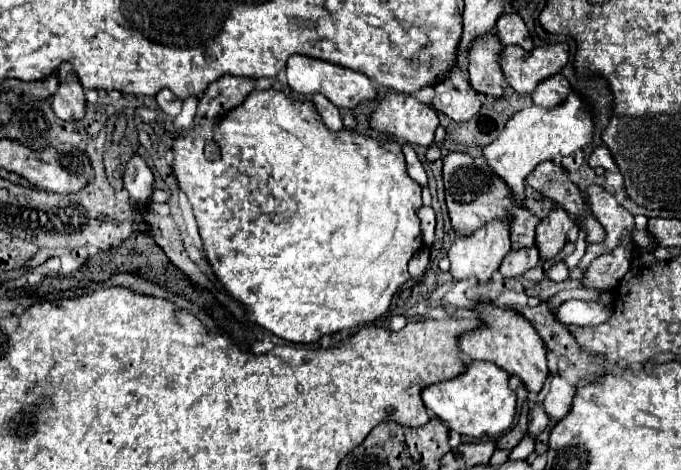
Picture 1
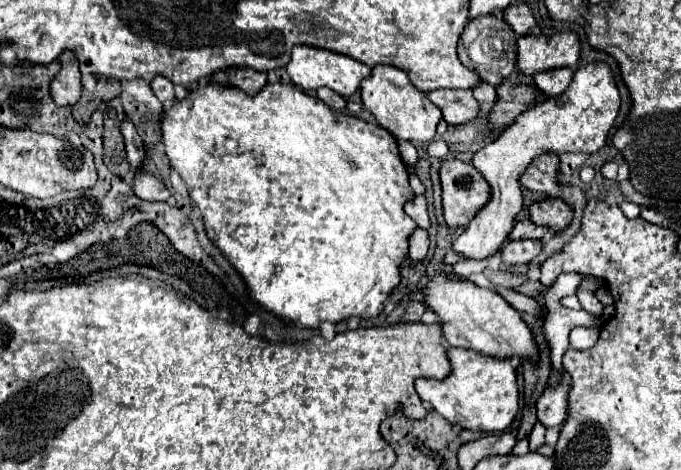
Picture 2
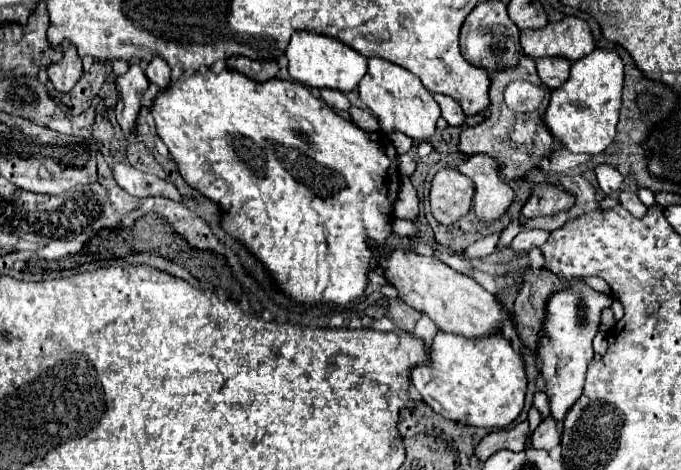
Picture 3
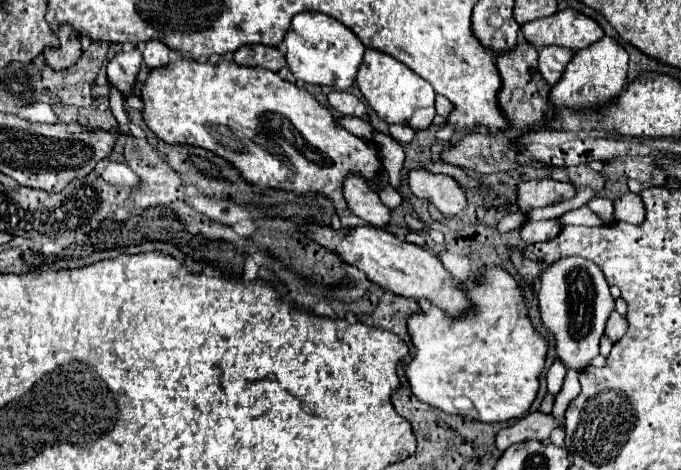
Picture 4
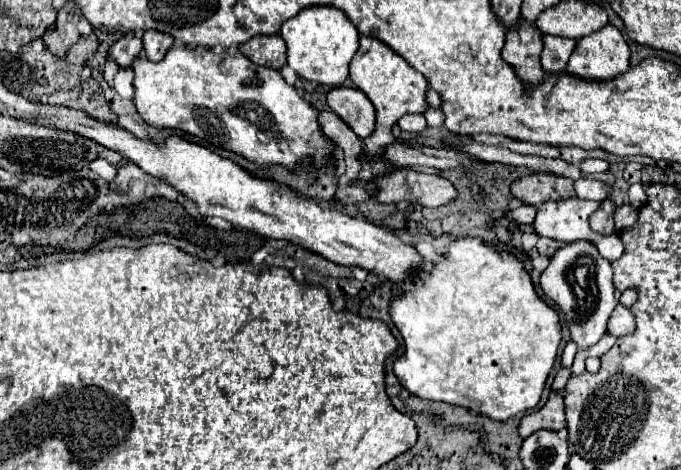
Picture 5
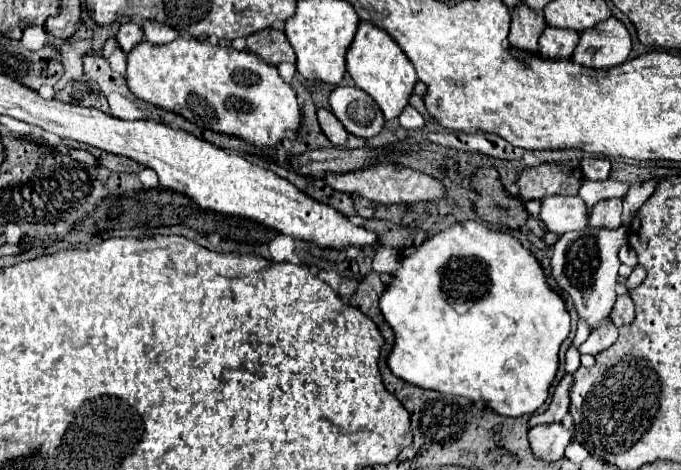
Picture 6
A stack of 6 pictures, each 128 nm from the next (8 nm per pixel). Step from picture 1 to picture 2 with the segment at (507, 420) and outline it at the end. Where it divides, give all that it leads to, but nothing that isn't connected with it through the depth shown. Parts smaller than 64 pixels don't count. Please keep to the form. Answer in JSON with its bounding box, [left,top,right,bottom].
[416,348,520,432]

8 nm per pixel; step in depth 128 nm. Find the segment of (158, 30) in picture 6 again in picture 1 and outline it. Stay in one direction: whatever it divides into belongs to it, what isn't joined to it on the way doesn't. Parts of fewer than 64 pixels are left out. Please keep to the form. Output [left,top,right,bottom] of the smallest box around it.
[156,88,182,116]

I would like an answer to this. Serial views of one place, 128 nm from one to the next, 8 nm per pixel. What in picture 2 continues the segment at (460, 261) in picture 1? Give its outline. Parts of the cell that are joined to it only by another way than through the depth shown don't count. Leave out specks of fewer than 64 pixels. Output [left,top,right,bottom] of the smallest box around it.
[452,62,620,260]

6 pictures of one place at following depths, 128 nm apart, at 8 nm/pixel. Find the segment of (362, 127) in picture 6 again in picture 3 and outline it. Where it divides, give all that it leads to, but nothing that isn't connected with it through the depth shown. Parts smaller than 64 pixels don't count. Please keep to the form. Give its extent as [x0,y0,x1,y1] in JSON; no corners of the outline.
[320,88,418,220]

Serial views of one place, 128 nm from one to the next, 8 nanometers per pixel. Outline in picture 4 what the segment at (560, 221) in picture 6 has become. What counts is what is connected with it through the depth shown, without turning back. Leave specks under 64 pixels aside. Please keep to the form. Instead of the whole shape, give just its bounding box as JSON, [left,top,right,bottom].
[520,196,614,244]

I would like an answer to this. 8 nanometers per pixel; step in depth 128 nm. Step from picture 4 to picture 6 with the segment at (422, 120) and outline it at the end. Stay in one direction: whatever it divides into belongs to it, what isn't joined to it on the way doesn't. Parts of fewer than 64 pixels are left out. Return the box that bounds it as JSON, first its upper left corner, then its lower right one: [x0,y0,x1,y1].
[346,22,418,120]

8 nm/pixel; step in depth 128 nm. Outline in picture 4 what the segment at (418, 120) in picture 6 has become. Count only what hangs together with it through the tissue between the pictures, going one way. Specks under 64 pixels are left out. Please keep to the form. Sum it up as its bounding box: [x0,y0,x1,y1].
[390,124,416,144]

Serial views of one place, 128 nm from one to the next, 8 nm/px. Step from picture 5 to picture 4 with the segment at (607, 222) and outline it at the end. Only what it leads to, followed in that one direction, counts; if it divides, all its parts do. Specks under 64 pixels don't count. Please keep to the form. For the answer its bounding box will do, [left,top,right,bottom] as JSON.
[560,206,604,226]

